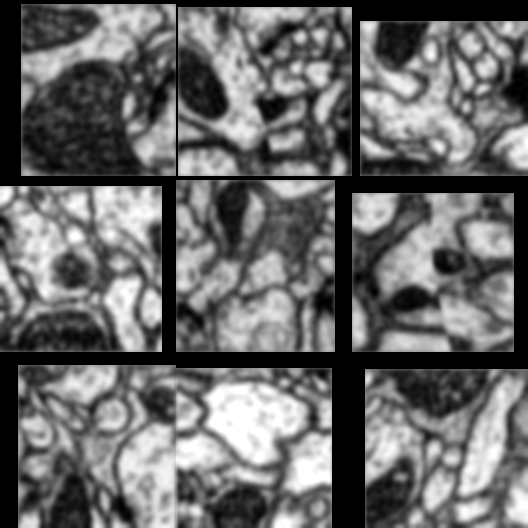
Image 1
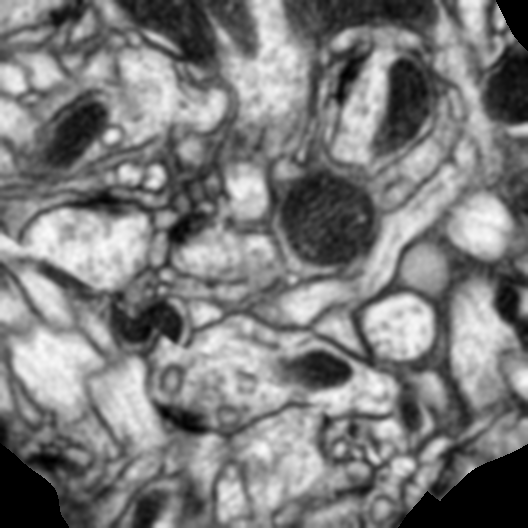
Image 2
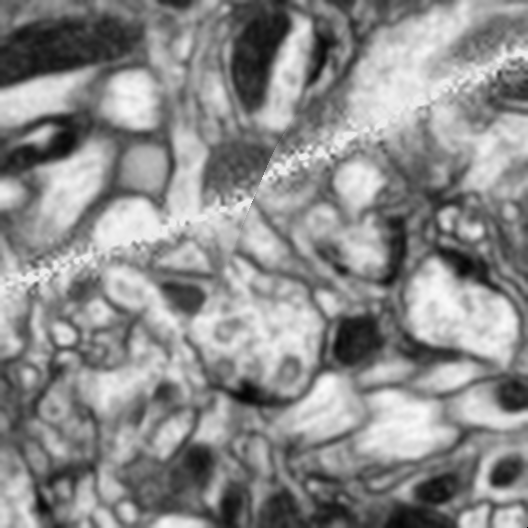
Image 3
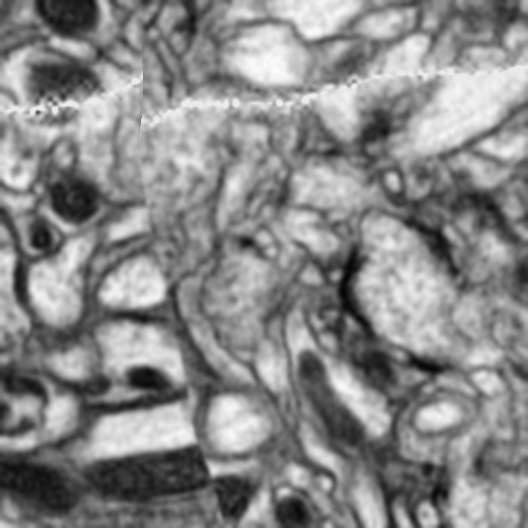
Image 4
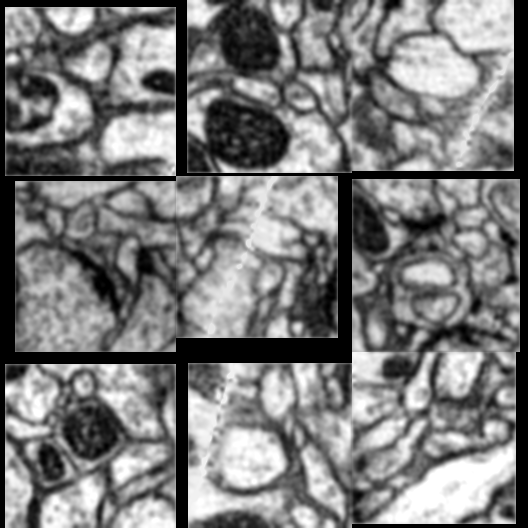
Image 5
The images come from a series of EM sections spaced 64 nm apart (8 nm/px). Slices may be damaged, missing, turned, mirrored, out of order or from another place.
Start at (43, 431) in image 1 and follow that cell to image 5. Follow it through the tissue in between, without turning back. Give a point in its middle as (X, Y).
(494, 432)

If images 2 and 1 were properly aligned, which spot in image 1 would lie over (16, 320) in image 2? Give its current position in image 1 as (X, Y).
(181, 410)

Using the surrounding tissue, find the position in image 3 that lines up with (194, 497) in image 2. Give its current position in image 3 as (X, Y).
(201, 454)

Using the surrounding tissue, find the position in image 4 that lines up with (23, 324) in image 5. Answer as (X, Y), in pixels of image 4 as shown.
(363, 289)

